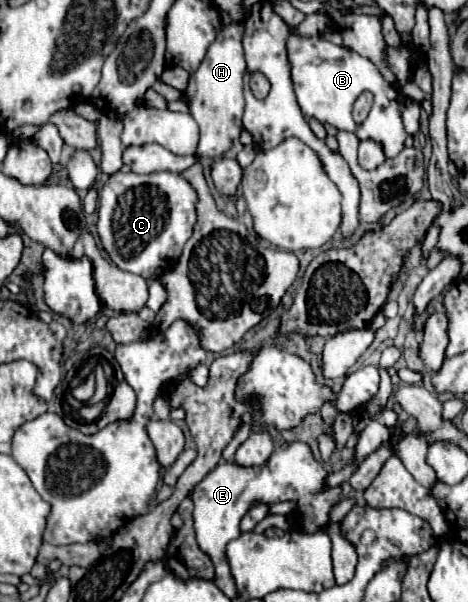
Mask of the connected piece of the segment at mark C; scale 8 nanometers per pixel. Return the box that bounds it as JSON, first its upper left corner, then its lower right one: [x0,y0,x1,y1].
[97,173,197,279]

